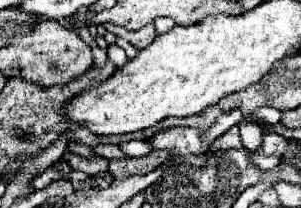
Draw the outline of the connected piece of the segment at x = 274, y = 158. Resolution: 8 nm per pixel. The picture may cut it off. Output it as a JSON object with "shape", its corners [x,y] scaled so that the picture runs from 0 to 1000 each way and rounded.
{"shape":[[[844,736],[844,764],[850,764],[850,793],[864,803],[864,813],[877,813],[877,822],[890,822],[890,813],[910,813],[924,784],[930,784],[930,755],[924,745],[857,745],[857,736]]]}

